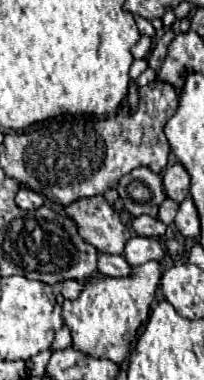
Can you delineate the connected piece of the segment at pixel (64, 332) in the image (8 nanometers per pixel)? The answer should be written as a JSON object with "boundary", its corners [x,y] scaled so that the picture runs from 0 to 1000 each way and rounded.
{"boundary":[[[304,858],[304,868],[294,868],[294,874],[275,874],[275,889],[265,889],[265,900],[255,900],[245,921],[255,921],[255,926],[275,926],[275,921],[314,921],[314,916],[333,916],[343,905],[353,905],[353,884],[343,884],[333,863],[324,863],[324,858]]]}

